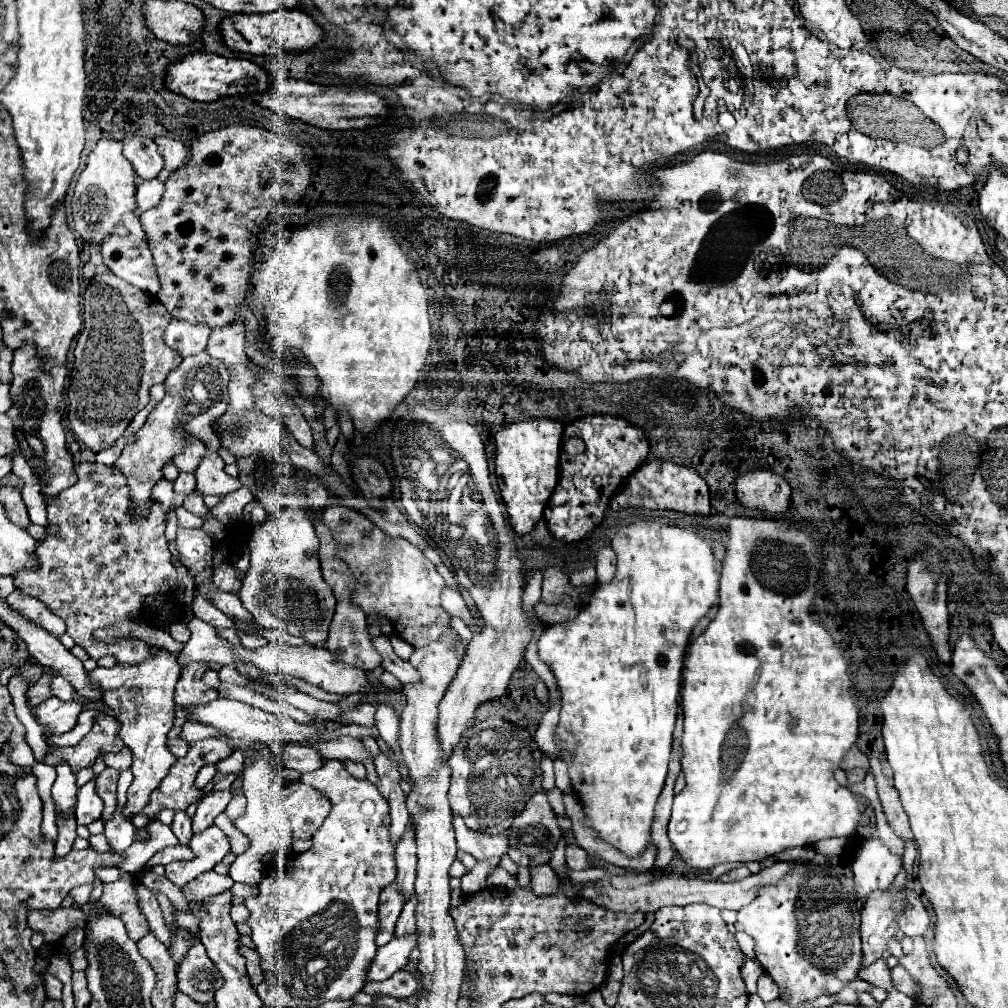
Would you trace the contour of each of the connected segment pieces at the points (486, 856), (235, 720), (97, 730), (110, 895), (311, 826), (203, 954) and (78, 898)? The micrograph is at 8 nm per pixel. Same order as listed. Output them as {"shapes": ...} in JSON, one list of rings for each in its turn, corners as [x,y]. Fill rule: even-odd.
{"shapes":[[[[453,816],[455,824],[455,838],[457,838],[457,848],[471,854],[475,860],[485,860],[493,868],[499,866],[499,860],[507,856],[509,850],[509,838],[507,834],[485,834],[485,832],[473,832],[465,826],[461,816]]],[[[217,698],[209,704],[189,706],[189,708],[185,708],[185,712],[187,712],[187,720],[193,720],[193,722],[199,722],[199,724],[205,724],[205,726],[213,726],[221,734],[235,738],[235,740],[241,740],[243,746],[253,746],[253,744],[271,746],[271,744],[283,744],[283,742],[303,742],[305,738],[313,736],[313,734],[321,734],[321,730],[317,730],[315,726],[297,724],[291,718],[275,716],[271,712],[263,712],[263,710],[257,710],[249,704],[229,700],[229,698]]],[[[99,714],[95,716],[93,728],[89,734],[81,738],[81,742],[73,748],[57,748],[57,752],[47,752],[43,758],[43,764],[57,766],[57,760],[69,760],[69,766],[73,768],[73,774],[79,772],[79,768],[91,768],[103,752],[119,752],[125,744],[119,736],[121,724],[115,716]]],[[[123,874],[117,882],[105,884],[103,894],[99,898],[99,904],[101,908],[105,908],[105,912],[123,920],[129,932],[129,938],[133,942],[139,942],[141,936],[151,934],[149,922],[141,912],[139,898],[135,894],[137,884],[139,884],[139,878],[135,874]]],[[[293,782],[293,840],[309,840],[319,830],[329,810],[331,804],[321,792],[303,782]]],[[[195,942],[179,966],[179,990],[199,1004],[209,1004],[223,980],[201,942]]],[[[90,884],[89,886],[84,886],[84,885],[78,886],[78,887],[73,888],[73,890],[69,892],[69,895],[79,905],[83,905],[88,901],[88,898],[93,889],[94,889],[93,884]]]]}

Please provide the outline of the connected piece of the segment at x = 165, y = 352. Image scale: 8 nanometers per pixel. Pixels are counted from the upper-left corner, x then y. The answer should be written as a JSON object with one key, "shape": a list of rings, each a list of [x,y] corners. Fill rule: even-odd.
{"shape":[[[99,274],[87,284],[83,296],[83,330],[75,346],[75,364],[71,372],[71,384],[67,390],[69,396],[69,422],[75,436],[91,450],[101,452],[111,448],[125,432],[133,416],[143,410],[149,402],[149,388],[153,384],[165,382],[169,372],[181,364],[181,356],[173,352],[163,342],[163,330],[169,324],[169,312],[159,304],[155,296],[141,292],[133,284],[117,278],[115,274]]]}

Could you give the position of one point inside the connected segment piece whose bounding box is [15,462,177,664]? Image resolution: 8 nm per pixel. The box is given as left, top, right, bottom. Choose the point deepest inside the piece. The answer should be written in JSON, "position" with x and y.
{"position":[99,559]}

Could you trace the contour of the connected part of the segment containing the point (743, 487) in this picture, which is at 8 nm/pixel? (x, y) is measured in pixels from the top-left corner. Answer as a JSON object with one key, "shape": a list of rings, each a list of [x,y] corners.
{"shape":[[[753,470],[737,478],[737,500],[741,506],[773,516],[787,514],[791,506],[791,488],[783,476],[769,470]]]}

